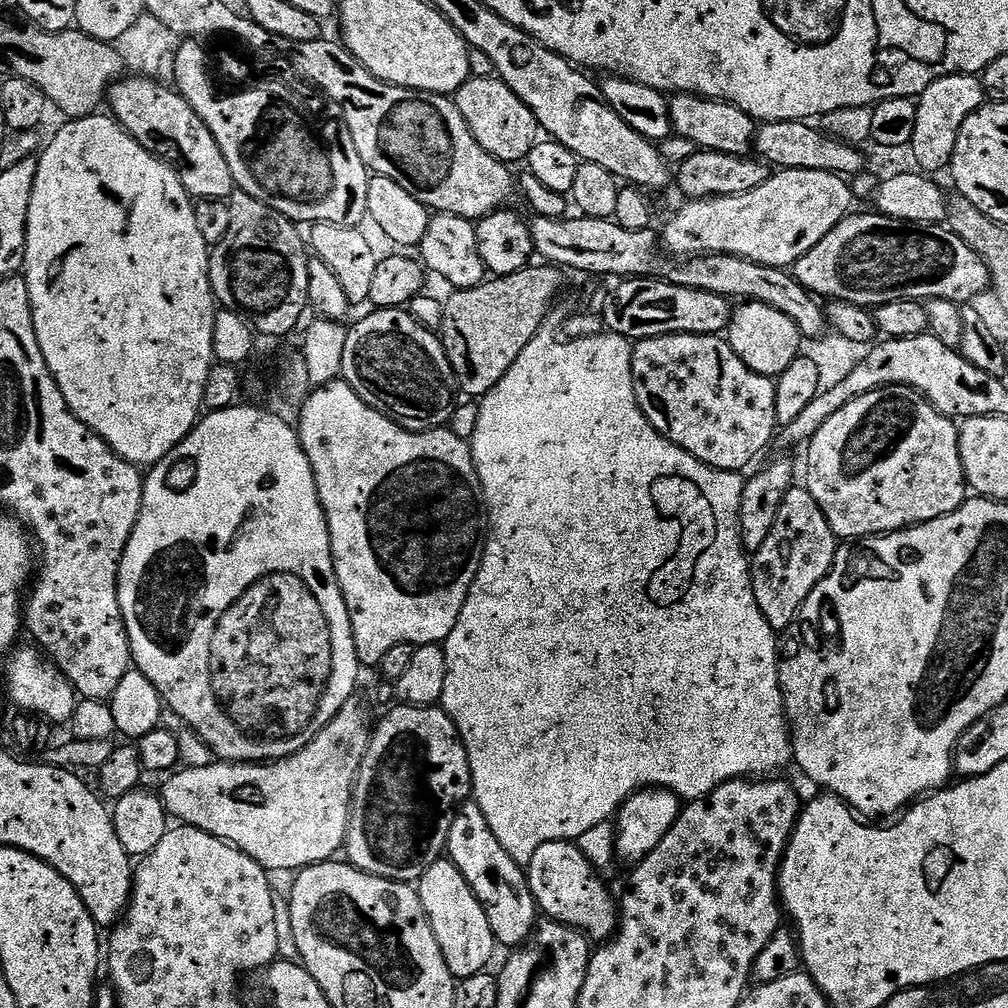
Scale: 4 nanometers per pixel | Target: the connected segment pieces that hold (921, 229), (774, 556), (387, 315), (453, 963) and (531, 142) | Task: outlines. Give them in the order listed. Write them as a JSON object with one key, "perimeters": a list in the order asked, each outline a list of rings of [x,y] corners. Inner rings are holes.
{"perimeters":[[[[871,214],[872,216],[845,216],[818,246],[814,246],[801,260],[794,265],[794,275],[806,291],[813,297],[823,298],[828,302],[853,304],[865,310],[875,310],[890,302],[902,302],[903,300],[952,300],[954,303],[964,306],[975,296],[980,296],[989,291],[992,279],[988,268],[952,232],[944,226],[925,226],[911,224],[909,220],[895,220],[889,216]]],[[[807,487],[791,488],[786,498],[782,498],[770,538],[762,542],[750,560],[754,598],[758,602],[758,610],[762,610],[772,629],[783,630],[796,621],[801,606],[806,598],[810,598],[814,586],[818,586],[818,582],[822,582],[824,575],[832,568],[837,547],[838,537],[833,534],[826,514]]],[[[377,308],[369,311],[369,316],[364,316],[356,325],[348,328],[348,337],[346,338],[346,354],[342,354],[342,379],[345,380],[351,388],[364,399],[367,404],[371,404],[374,410],[378,410],[386,418],[390,418],[394,423],[402,428],[407,428],[414,432],[427,432],[430,428],[442,428],[449,423],[454,405],[457,403],[458,392],[454,387],[454,377],[451,364],[448,361],[447,354],[444,352],[444,346],[441,343],[441,337],[431,328],[426,328],[404,308]]],[[[448,858],[437,860],[420,877],[418,891],[426,910],[426,918],[434,930],[434,938],[438,938],[438,946],[442,950],[442,958],[446,958],[450,974],[461,981],[485,971],[492,955],[498,951],[498,945],[490,930],[490,922],[486,922],[486,910],[478,902],[474,890],[467,884],[458,866]]],[[[472,76],[454,93],[456,108],[462,114],[470,134],[496,160],[503,160],[505,164],[515,165],[515,160],[527,161],[530,150],[538,143],[538,125],[534,114],[510,90],[510,86],[503,84],[498,78],[478,78]]]]}

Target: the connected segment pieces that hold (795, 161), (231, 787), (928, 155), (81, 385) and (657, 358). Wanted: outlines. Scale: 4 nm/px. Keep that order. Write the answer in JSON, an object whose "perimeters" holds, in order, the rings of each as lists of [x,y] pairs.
{"perimeters":[[[[769,120],[756,130],[754,152],[761,161],[777,169],[826,170],[836,176],[851,178],[865,171],[864,156],[859,147],[843,144],[816,131],[811,123],[802,120]]],[[[359,695],[351,696],[346,706],[338,710],[336,717],[305,748],[284,760],[263,764],[213,762],[205,768],[185,767],[184,772],[169,775],[162,791],[164,811],[169,817],[176,819],[177,816],[180,819],[177,821],[187,827],[208,832],[241,848],[247,856],[254,858],[254,862],[273,873],[291,873],[309,868],[311,864],[331,861],[335,857],[332,855],[344,847],[348,815],[352,809],[352,787],[356,784],[356,772],[374,728],[374,719],[360,699]]],[[[959,72],[953,76],[943,76],[935,80],[916,100],[918,122],[914,122],[914,138],[910,145],[910,153],[916,159],[915,167],[924,174],[936,174],[952,163],[954,146],[958,142],[958,130],[962,130],[962,122],[970,118],[986,103],[984,86],[981,77],[976,74]]],[[[101,114],[81,116],[64,122],[68,124],[62,125],[61,128],[57,130],[56,137],[54,137],[49,144],[47,141],[39,153],[36,162],[34,190],[30,194],[30,214],[28,215],[28,229],[26,230],[26,246],[24,247],[24,267],[22,269],[22,275],[28,287],[28,293],[30,294],[30,306],[32,307],[32,317],[34,318],[34,334],[38,338],[38,346],[42,350],[42,358],[46,362],[50,374],[56,380],[56,384],[62,390],[62,394],[68,403],[68,409],[94,434],[101,436],[123,460],[137,466],[151,466],[162,458],[166,458],[166,454],[170,454],[170,450],[174,450],[180,445],[180,443],[191,434],[192,429],[196,427],[202,416],[206,378],[210,378],[210,370],[214,363],[212,354],[214,350],[214,318],[218,311],[216,297],[212,294],[210,278],[208,277],[210,246],[206,242],[206,238],[202,238],[202,234],[198,231],[198,221],[194,219],[196,205],[193,197],[189,196],[188,191],[184,189],[184,184],[180,181],[179,176],[176,175],[176,169],[173,168],[171,164],[166,164],[163,160],[158,159],[152,152],[147,152],[111,115],[100,115]]],[[[683,332],[637,340],[632,349],[632,377],[634,398],[642,414],[646,414],[648,424],[706,466],[723,472],[740,472],[777,435],[775,379],[748,369],[727,339],[719,335],[691,336]]]]}

